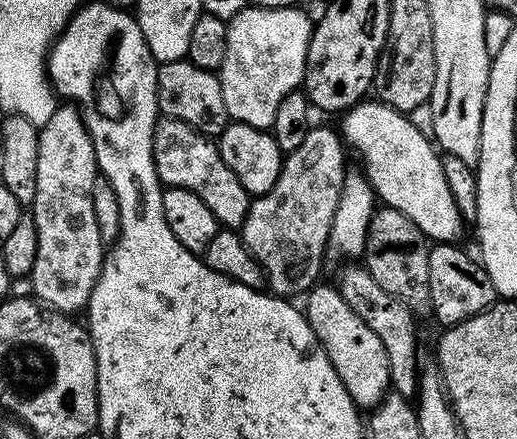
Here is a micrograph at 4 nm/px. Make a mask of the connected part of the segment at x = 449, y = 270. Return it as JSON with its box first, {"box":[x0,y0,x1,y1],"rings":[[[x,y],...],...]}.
{"box":[429,243,497,327],"rings":[[[435,243],[429,251],[429,295],[431,317],[440,321],[440,326],[450,327],[485,311],[495,304],[497,294],[493,279],[478,260],[475,261],[455,243]]]}

